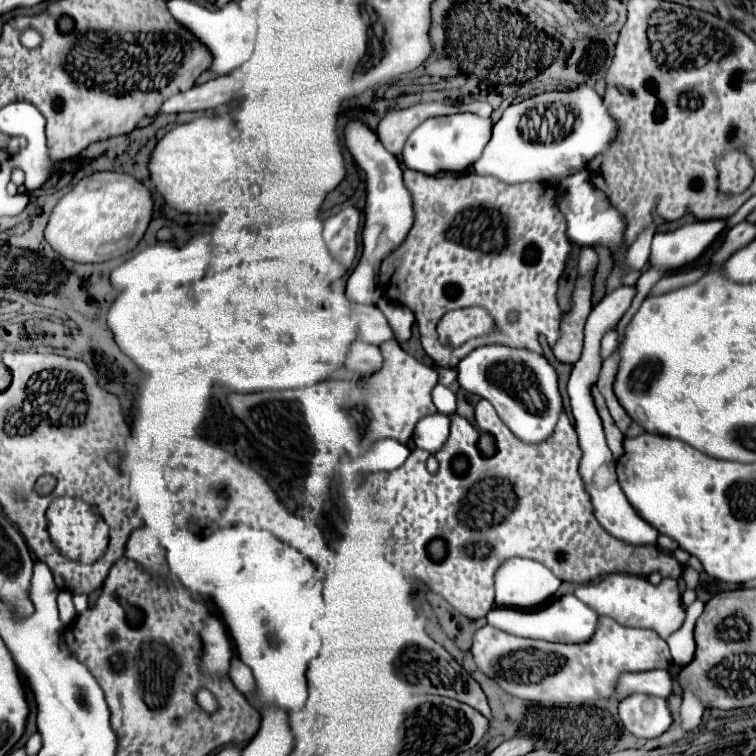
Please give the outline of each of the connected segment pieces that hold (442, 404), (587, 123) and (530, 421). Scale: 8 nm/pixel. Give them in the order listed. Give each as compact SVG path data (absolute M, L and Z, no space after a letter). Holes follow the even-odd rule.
M436 385L434 387L434 405L444 415L454 413L456 411L456 395L450 389L446 389L444 385Z
M576 91L544 93L510 105L494 125L492 137L484 147L482 157L472 165L472 171L496 177L502 183L522 183L546 181L548 177L564 179L570 169L584 169L616 133L614 119L600 111L598 99L594 101L584 97L588 95L576 95ZM568 113L574 115L572 125L566 125Z
M484 345L464 357L458 369L460 387L488 399L504 425L520 441L536 445L552 437L564 407L558 391L558 373L544 355L508 345Z

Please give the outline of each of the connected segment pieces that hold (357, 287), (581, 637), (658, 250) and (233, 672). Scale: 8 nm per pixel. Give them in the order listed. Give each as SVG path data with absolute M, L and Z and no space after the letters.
M348 121L344 127L344 143L352 153L354 161L366 173L366 205L364 205L364 229L362 229L362 257L348 277L346 283L346 297L354 303L376 305L380 295L376 285L376 273L386 255L394 251L404 239L408 229L412 227L414 211L412 211L412 197L402 183L402 169L398 159L384 149L376 133L364 125L362 121Z
M562 595L560 599L552 601L548 607L538 611L520 611L520 609L504 609L494 607L488 615L488 625L502 629L516 637L528 637L528 639L544 639L544 641L560 641L560 643L582 643L588 641L596 629L598 615L584 605L576 595Z
M708 219L686 223L668 233L656 233L652 239L650 265L668 271L692 265L724 227L724 219Z
M236 657L232 659L232 665L230 665L230 679L236 685L236 689L242 691L246 697L254 691L254 679L252 679L250 667L240 663L240 659L236 659Z

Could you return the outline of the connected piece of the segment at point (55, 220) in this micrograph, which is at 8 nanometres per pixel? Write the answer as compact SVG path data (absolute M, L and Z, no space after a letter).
M102 171L80 179L52 209L44 237L62 257L76 263L100 263L132 251L152 219L150 191L130 175Z

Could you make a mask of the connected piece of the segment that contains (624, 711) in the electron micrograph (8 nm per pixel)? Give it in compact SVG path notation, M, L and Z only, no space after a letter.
M630 695L618 705L618 715L624 727L636 737L658 737L670 723L672 715L668 711L666 699L652 695Z

